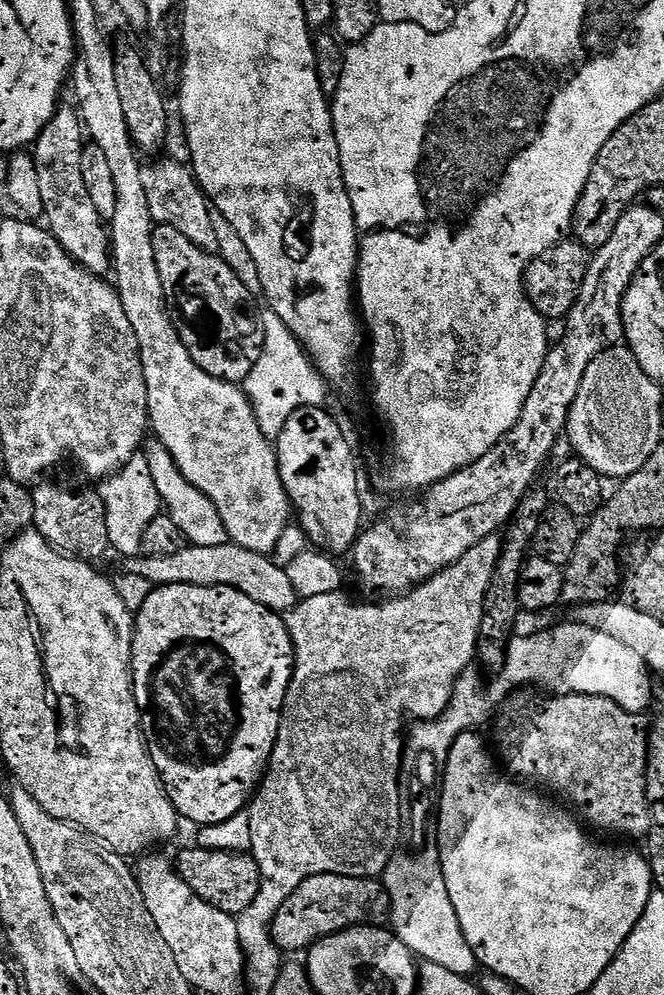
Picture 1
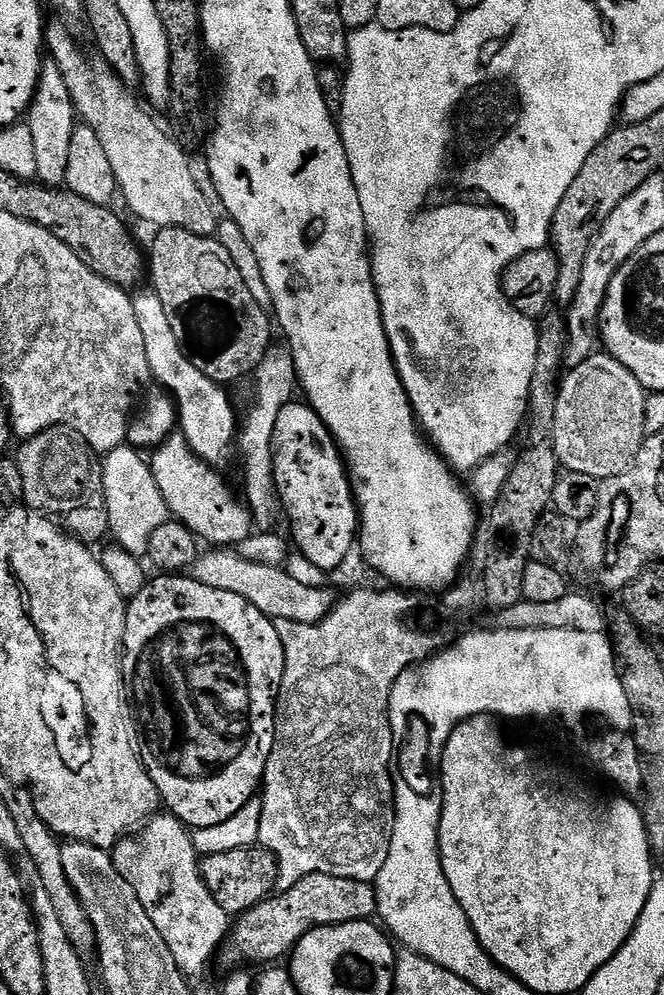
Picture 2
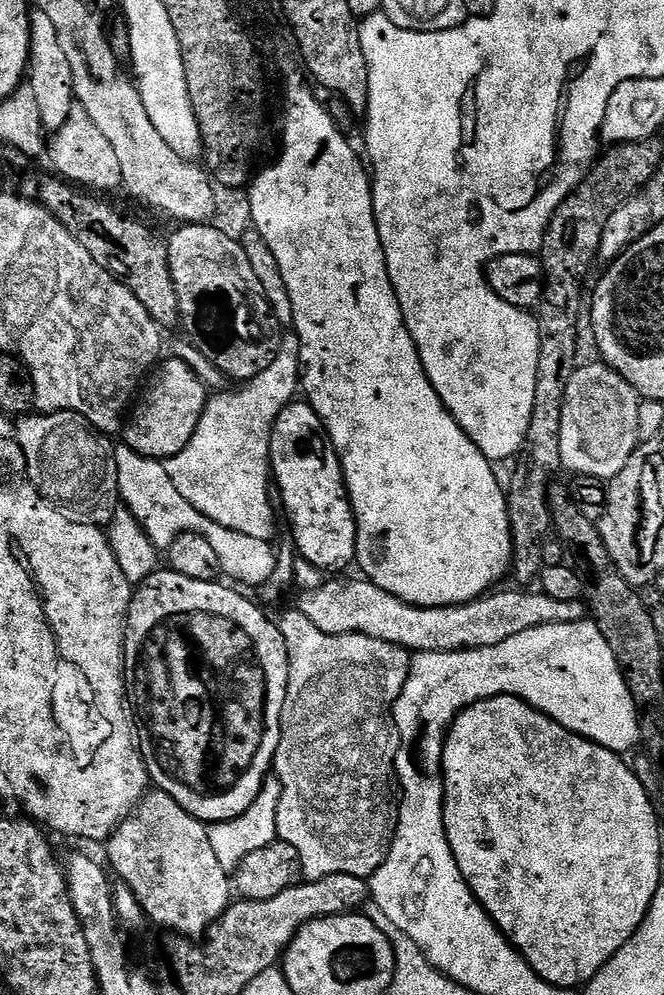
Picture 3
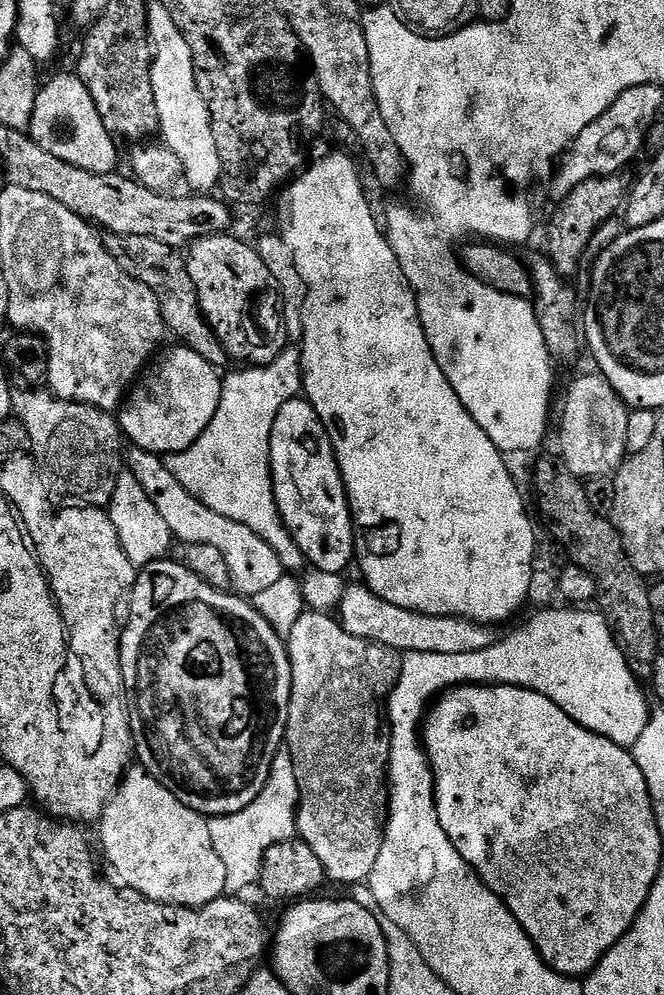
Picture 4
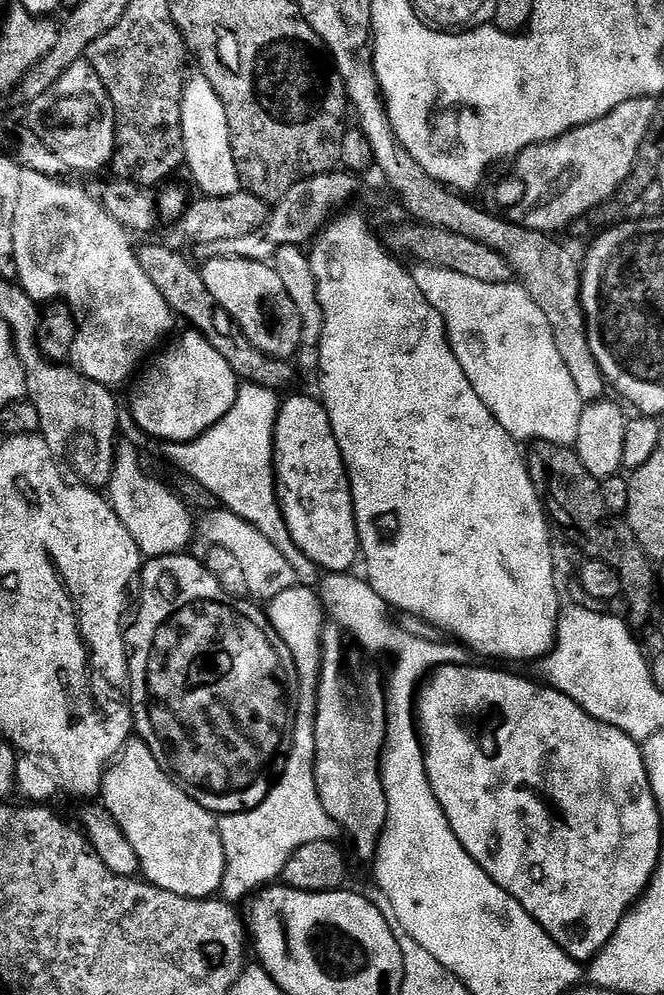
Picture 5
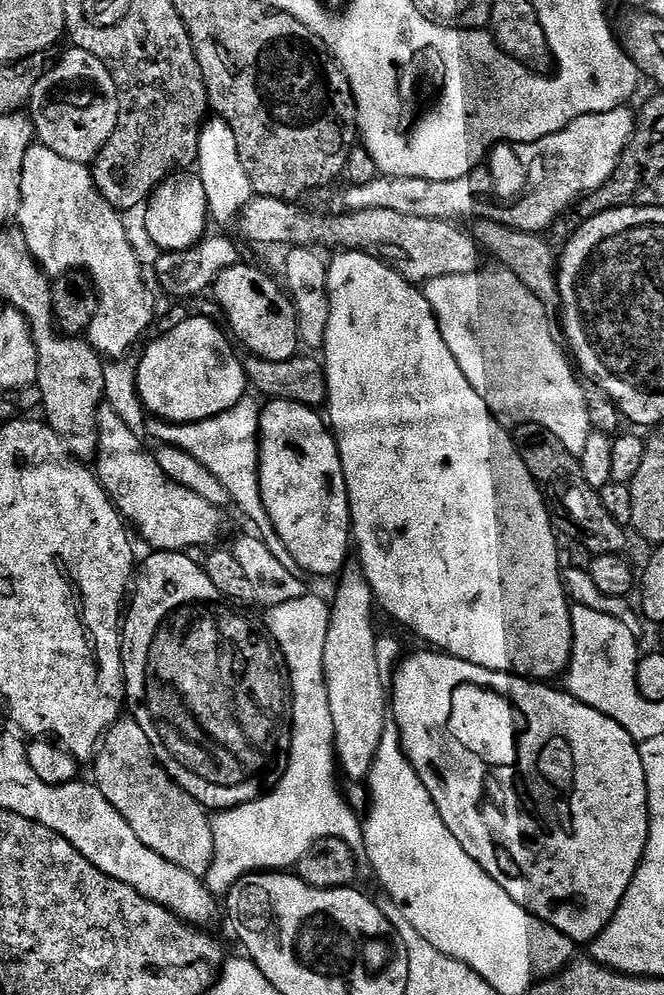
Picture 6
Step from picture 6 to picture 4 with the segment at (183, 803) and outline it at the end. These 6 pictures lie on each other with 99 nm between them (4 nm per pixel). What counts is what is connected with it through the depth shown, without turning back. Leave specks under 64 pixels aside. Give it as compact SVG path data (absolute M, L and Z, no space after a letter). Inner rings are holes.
M132 766L125 771L98 827L104 856L123 887L159 904L183 908L201 908L225 895L226 868L214 850L208 820L187 808L147 768Z

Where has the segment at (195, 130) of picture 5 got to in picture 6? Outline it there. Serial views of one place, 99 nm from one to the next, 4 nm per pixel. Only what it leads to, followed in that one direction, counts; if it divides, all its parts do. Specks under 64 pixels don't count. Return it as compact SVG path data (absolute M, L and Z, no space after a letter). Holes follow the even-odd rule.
M219 117L209 119L200 131L199 154L197 156L196 174L206 191L208 211L216 223L228 224L239 215L254 193L249 175L238 154L237 139L229 124Z

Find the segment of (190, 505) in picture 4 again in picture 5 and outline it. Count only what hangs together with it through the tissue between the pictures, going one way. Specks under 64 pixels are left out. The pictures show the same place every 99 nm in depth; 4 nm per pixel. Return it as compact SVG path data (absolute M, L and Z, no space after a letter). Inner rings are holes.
M213 509L197 521L198 534L199 536L201 534L207 545L224 548L226 552L230 553L233 560L237 562L240 573L244 578L245 593L251 599L267 602L299 583L292 568L282 558L282 554L279 554L277 548L258 529L250 526L248 522L238 518L228 509Z

